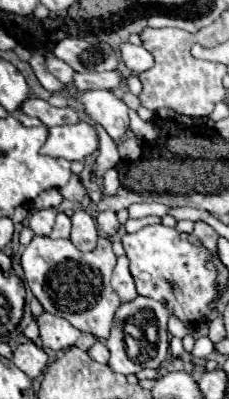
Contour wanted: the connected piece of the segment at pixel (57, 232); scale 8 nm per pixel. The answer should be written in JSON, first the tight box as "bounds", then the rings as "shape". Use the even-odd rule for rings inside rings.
{"bounds":[49,213,71,239],"shape":[[[57,213],[57,221],[55,221],[55,227],[53,227],[49,237],[53,237],[53,239],[59,239],[59,237],[67,239],[69,231],[71,231],[71,219],[65,213]]]}

